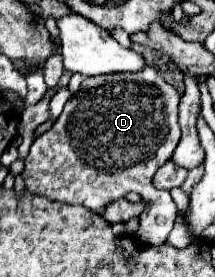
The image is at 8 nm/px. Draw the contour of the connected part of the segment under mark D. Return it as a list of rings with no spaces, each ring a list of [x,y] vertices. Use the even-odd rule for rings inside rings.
[[[153,65],[127,75],[85,77],[79,93],[65,103],[61,117],[33,141],[21,175],[25,189],[51,201],[79,203],[99,215],[103,215],[107,203],[135,191],[151,203],[141,213],[137,239],[147,245],[165,243],[177,207],[169,191],[155,189],[151,179],[171,159],[179,143],[177,107],[179,93]]]

